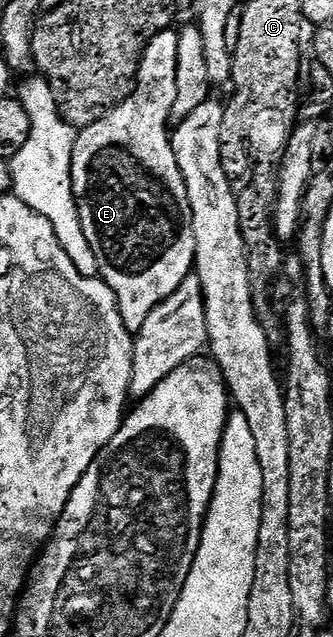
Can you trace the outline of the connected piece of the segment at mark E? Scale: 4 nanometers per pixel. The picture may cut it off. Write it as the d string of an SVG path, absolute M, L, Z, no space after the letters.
M175 29L164 30L158 36L150 39L147 48L144 49L144 58L140 61L140 72L136 76L136 84L132 93L123 102L113 106L103 118L99 118L94 124L83 127L77 133L74 152L72 153L72 191L76 197L76 207L82 224L82 232L86 236L87 242L90 243L90 248L94 248L94 259L97 261L99 277L103 278L104 283L114 292L122 316L122 324L126 324L129 332L140 330L142 324L146 324L146 316L150 316L150 312L154 312L154 308L158 308L158 304L162 304L162 300L166 300L166 296L170 296L174 292L174 288L178 288L178 284L182 284L182 280L186 280L193 273L196 261L196 241L194 240L194 232L190 228L192 225L192 209L186 192L186 180L178 168L178 160L174 156L170 137L170 125L168 126L168 122L170 123L170 119L173 117L172 105L175 102L178 48L179 33Z

